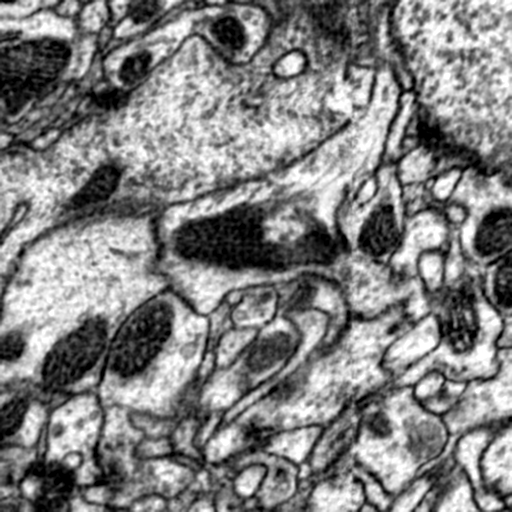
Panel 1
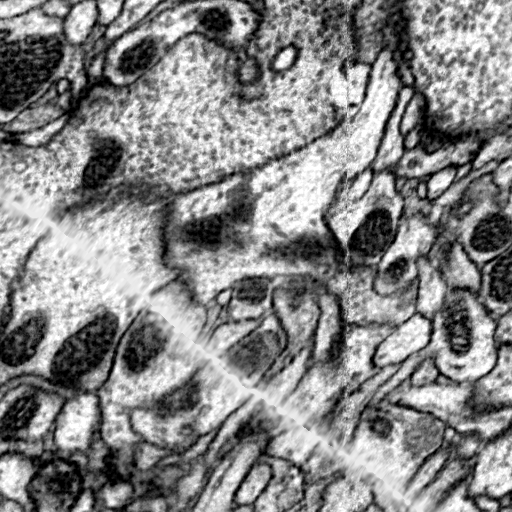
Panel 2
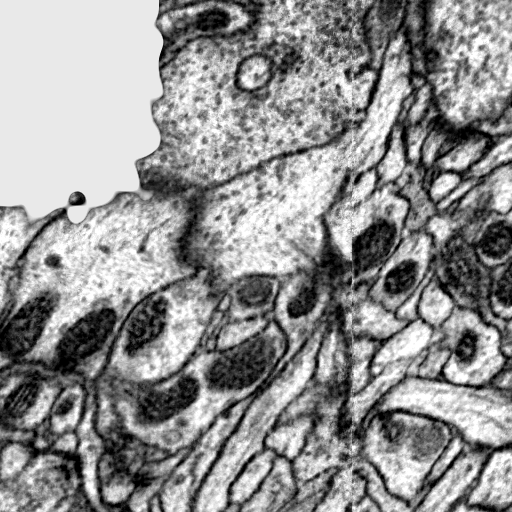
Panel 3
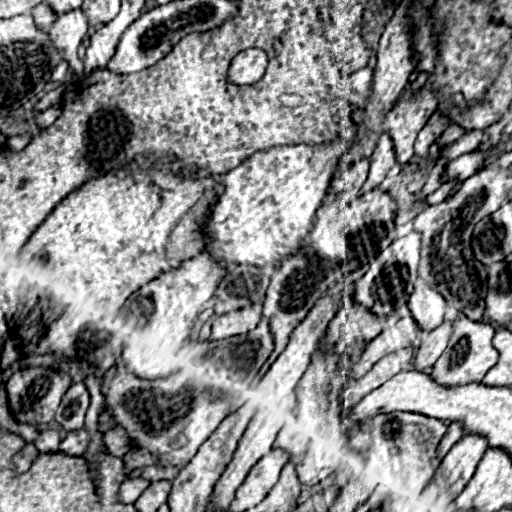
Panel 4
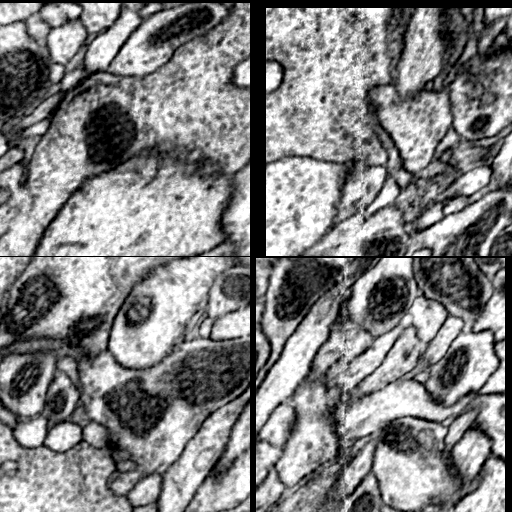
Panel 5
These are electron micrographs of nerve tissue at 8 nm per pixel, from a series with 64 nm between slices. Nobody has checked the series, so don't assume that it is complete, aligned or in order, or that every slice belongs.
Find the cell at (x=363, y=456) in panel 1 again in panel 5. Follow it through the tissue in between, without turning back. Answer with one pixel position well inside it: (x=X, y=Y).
(x=410, y=462)

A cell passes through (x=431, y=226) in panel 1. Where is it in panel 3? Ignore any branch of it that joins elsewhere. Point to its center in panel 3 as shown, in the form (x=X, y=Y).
(x=402, y=274)

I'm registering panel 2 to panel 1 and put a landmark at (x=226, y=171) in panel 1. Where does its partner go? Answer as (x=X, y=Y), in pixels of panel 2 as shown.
(x=221, y=167)

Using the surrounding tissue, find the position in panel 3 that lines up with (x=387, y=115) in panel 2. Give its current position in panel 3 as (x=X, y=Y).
(x=392, y=119)

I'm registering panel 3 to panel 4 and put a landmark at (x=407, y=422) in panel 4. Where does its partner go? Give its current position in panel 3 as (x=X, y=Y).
(x=414, y=426)

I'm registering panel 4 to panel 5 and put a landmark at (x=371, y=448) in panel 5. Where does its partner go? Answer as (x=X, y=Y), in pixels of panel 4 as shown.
(x=371, y=443)

